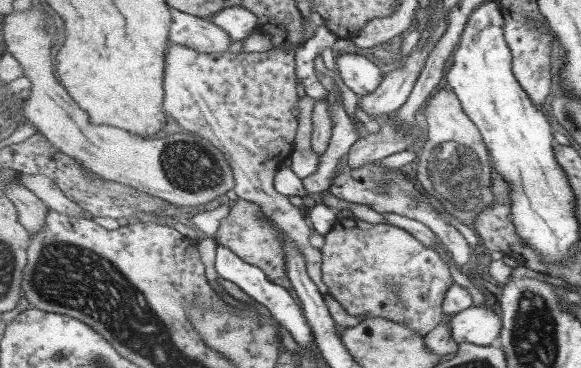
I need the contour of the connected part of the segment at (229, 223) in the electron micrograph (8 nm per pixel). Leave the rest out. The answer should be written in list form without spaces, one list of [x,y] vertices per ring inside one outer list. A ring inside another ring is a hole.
[[[242,198],[231,203],[231,206],[229,215],[222,220],[220,228],[214,236],[216,242],[227,246],[244,262],[260,267],[272,282],[282,285],[296,296],[291,277],[287,273],[287,251],[283,244],[284,233],[278,227],[274,227],[270,223],[270,219],[266,219],[262,206]]]

